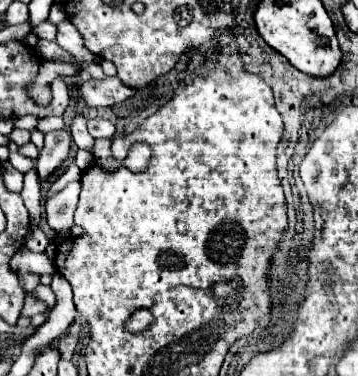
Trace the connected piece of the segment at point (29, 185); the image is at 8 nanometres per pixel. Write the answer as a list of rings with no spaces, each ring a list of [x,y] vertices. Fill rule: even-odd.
[[[35,168],[29,170],[29,174],[25,174],[25,186],[21,190],[21,196],[23,196],[25,208],[29,210],[31,224],[39,224],[43,200],[41,200],[41,184],[39,184],[39,176]]]

